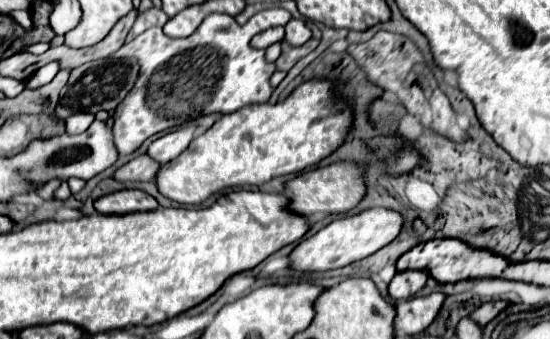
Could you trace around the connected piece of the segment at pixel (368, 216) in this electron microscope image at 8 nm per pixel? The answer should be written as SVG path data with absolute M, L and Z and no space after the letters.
M371 208L355 216L337 218L325 228L321 228L317 234L305 238L301 244L293 248L293 252L289 254L289 268L297 272L325 272L325 270L349 266L357 260L375 254L379 248L395 240L397 234L401 232L401 224L403 224L401 214L385 208Z

